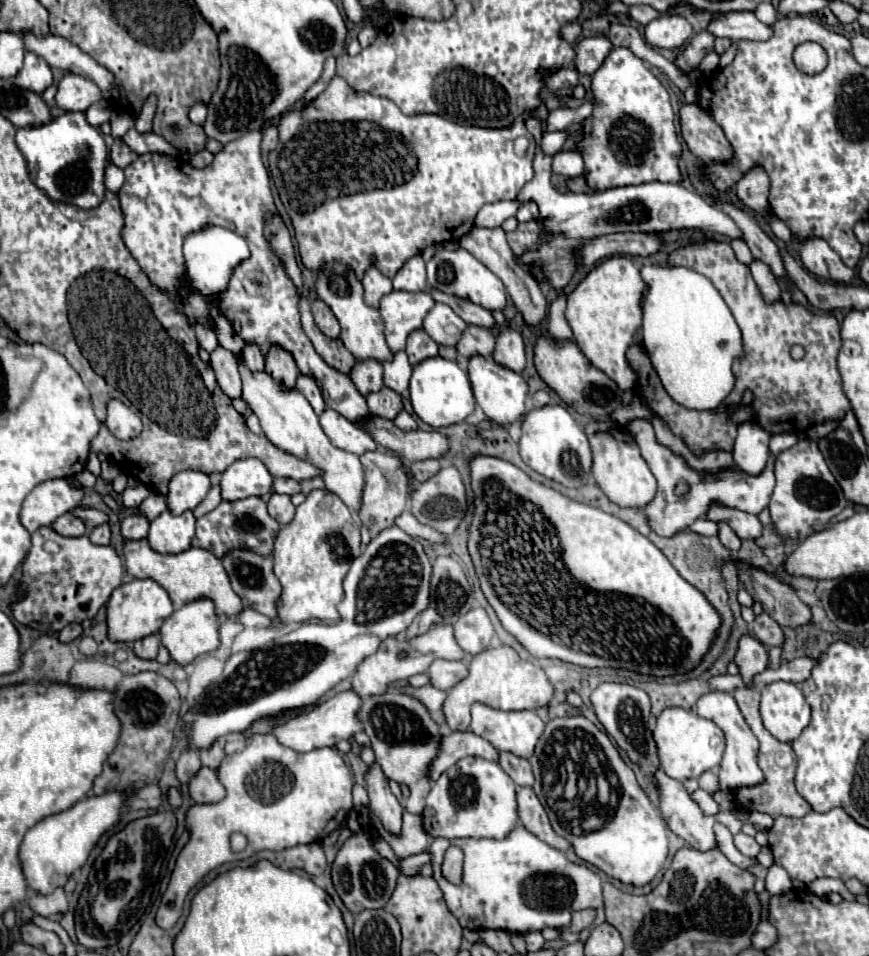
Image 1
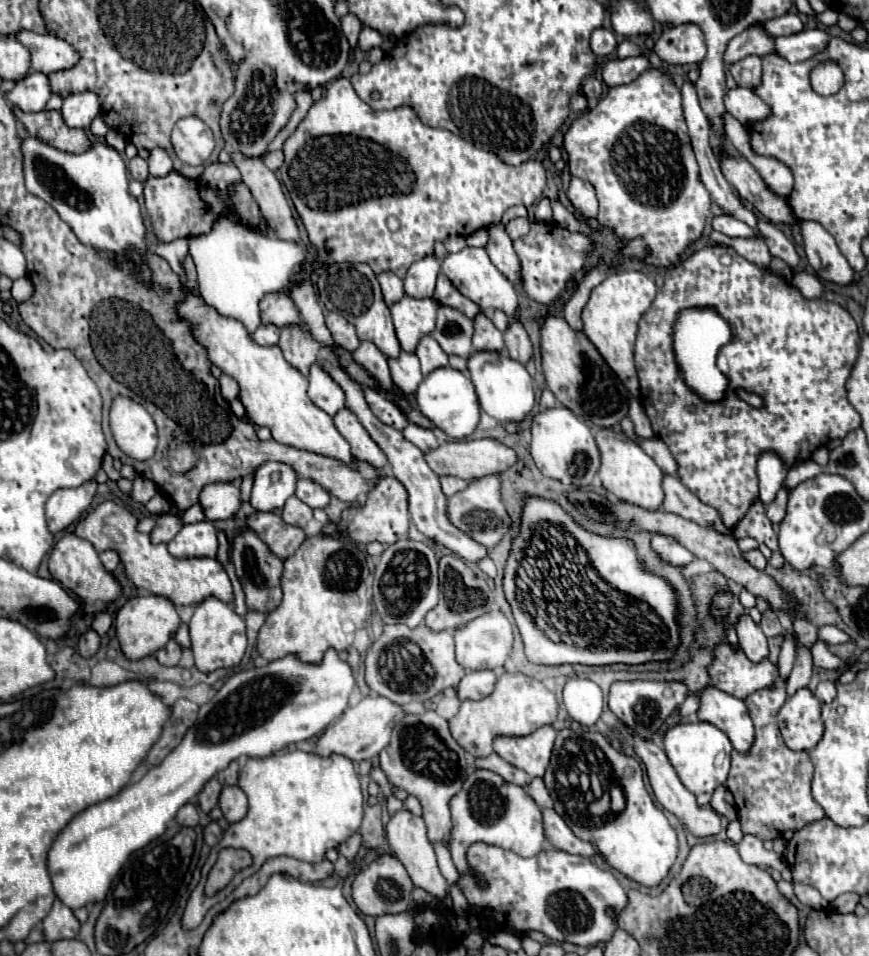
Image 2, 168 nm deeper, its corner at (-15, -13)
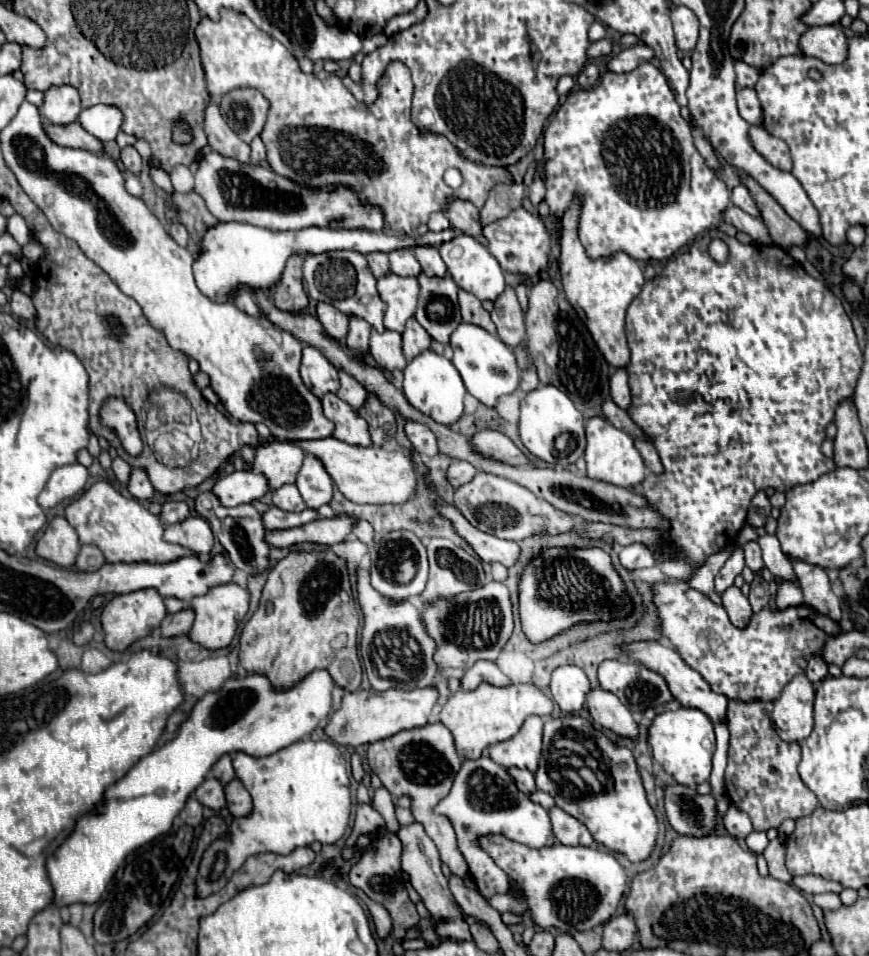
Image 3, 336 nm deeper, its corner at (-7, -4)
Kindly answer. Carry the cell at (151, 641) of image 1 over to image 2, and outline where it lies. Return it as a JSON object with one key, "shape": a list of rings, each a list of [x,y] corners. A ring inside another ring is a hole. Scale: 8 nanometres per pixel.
{"shape":[[[171,639],[165,647],[161,647],[157,653],[155,653],[157,661],[161,665],[167,665],[167,667],[173,667],[179,663],[179,657],[181,657],[181,647],[175,643],[175,639]]]}

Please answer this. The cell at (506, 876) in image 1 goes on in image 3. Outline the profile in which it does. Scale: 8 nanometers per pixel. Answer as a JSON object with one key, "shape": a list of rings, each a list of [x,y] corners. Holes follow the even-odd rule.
{"shape":[[[483,836],[483,848],[491,854],[499,868],[507,872],[513,888],[523,890],[533,922],[541,928],[557,928],[561,932],[593,930],[605,924],[617,910],[627,890],[625,868],[609,852],[589,846],[547,846],[533,850],[505,836]]]}

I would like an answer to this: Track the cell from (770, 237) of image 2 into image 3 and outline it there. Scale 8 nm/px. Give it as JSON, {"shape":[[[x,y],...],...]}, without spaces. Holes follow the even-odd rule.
{"shape":[[[737,184],[733,188],[733,194],[731,194],[731,200],[735,206],[739,206],[741,210],[745,210],[747,214],[753,214],[753,216],[759,216],[759,210],[755,206],[755,200],[751,198],[749,190],[743,186],[743,184]]]}

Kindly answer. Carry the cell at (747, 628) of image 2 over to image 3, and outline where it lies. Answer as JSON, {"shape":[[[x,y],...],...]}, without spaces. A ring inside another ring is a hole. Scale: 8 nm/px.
{"shape":[[[731,586],[727,588],[723,594],[721,594],[721,600],[723,600],[723,608],[727,610],[729,614],[729,620],[737,626],[737,628],[743,628],[747,626],[753,610],[751,610],[751,604],[747,600],[747,596],[741,594],[741,590],[737,586]]]}

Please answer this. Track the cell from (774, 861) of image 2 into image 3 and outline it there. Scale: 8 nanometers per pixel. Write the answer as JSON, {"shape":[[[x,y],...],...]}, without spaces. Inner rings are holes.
{"shape":[[[729,804],[727,812],[723,814],[723,826],[729,832],[729,836],[737,838],[739,842],[743,842],[753,832],[749,816],[743,810],[739,810],[735,804]]]}

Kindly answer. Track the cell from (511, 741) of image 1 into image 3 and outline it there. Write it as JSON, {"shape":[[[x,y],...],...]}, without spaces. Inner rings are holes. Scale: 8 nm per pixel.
{"shape":[[[529,716],[513,738],[489,746],[489,756],[503,768],[515,766],[537,772],[542,756],[542,736],[543,720],[539,716]]]}

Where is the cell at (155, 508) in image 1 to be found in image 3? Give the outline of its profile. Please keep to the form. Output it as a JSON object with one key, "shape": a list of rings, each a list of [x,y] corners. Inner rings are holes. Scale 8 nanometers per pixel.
{"shape":[[[201,492],[195,498],[195,512],[211,524],[215,538],[219,538],[227,556],[231,558],[231,562],[235,562],[235,566],[239,570],[243,570],[247,574],[257,574],[267,568],[271,548],[267,546],[267,542],[263,542],[265,526],[263,526],[261,514],[255,510],[253,504],[241,504],[235,508],[227,508],[219,502],[219,498],[213,492]]]}

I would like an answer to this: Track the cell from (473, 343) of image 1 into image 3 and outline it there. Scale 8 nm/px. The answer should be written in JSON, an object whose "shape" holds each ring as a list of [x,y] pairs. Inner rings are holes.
{"shape":[[[459,290],[459,306],[461,306],[461,316],[465,322],[469,324],[477,324],[481,328],[485,328],[487,332],[495,334],[495,324],[491,322],[491,316],[489,312],[481,306],[481,300],[475,298],[471,292],[465,292],[465,290]]]}

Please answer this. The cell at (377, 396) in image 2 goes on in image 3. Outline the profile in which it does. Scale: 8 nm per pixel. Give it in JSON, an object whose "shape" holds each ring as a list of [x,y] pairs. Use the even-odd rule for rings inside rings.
{"shape":[[[339,370],[339,382],[341,382],[341,388],[337,390],[337,396],[347,404],[351,404],[353,408],[363,406],[363,394],[367,394],[365,388],[345,370]]]}

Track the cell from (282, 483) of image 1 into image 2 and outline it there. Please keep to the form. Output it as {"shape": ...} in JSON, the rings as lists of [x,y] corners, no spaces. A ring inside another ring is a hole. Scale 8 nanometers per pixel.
{"shape":[[[299,479],[295,497],[299,497],[305,505],[315,509],[315,507],[325,507],[329,503],[331,495],[321,485],[317,485],[317,483],[309,481],[309,479]]]}

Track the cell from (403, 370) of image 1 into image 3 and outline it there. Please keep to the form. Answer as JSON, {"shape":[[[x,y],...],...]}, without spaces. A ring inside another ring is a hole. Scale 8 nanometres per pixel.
{"shape":[[[371,330],[369,352],[377,360],[377,364],[389,372],[395,368],[403,370],[407,366],[407,358],[403,358],[403,352],[401,352],[401,334],[399,332]]]}

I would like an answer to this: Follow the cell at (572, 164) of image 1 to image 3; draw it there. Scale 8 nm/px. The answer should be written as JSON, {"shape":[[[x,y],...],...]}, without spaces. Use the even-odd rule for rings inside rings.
{"shape":[[[573,202],[563,220],[561,236],[561,278],[563,290],[579,318],[591,330],[595,344],[613,368],[625,368],[629,362],[629,346],[625,338],[625,312],[631,300],[641,292],[645,282],[643,270],[637,260],[625,252],[615,252],[605,258],[589,258],[577,238],[577,204]]]}

